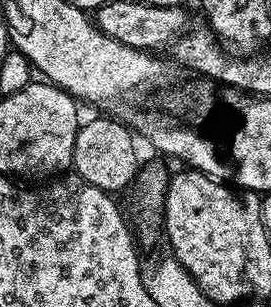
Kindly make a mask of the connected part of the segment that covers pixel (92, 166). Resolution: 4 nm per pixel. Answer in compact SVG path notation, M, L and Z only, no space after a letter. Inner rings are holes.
M103 117L107 119L91 119L82 124L77 133L77 141L73 145L74 174L84 179L89 185L108 193L115 191L126 192L134 183L139 174L141 158L135 152L135 139L132 128L118 123L118 118ZM132 135L132 136L131 136ZM135 138L135 139L134 139Z

